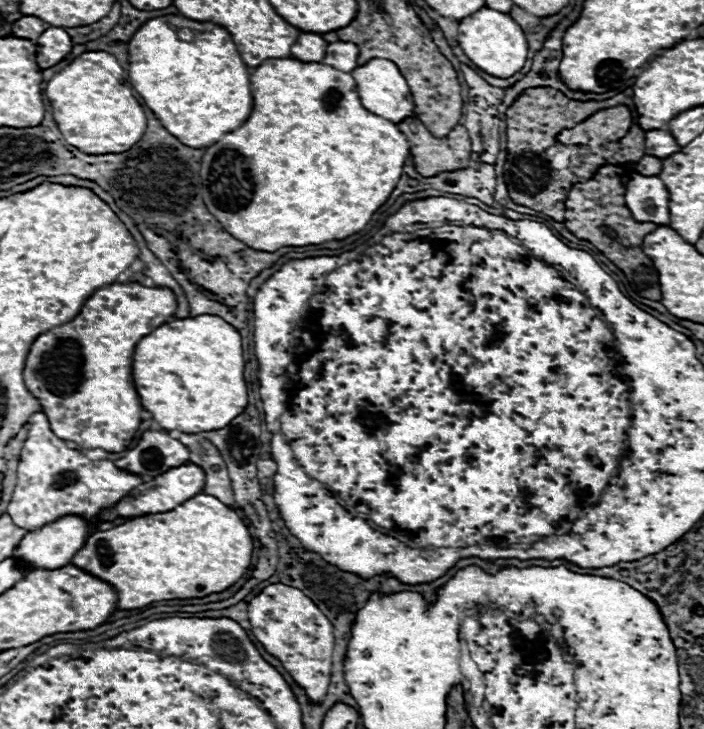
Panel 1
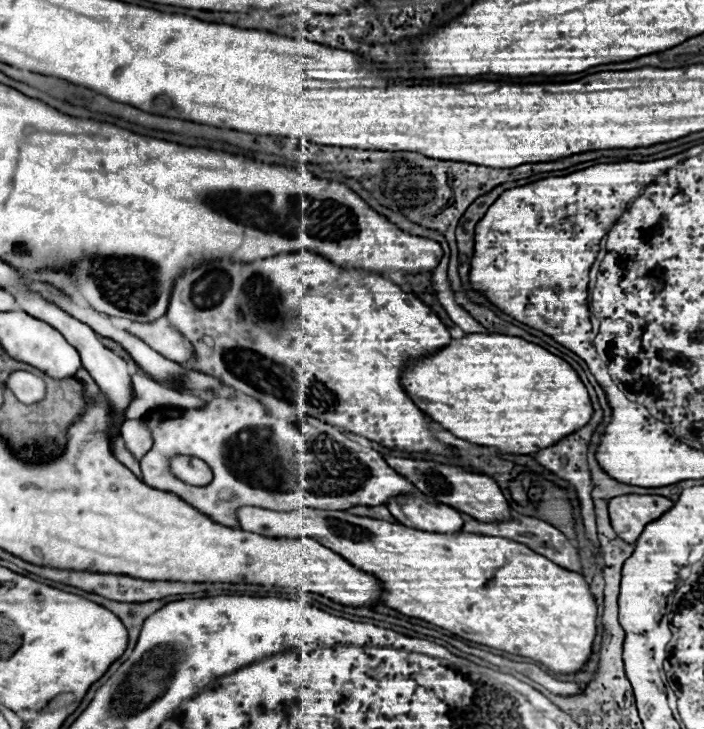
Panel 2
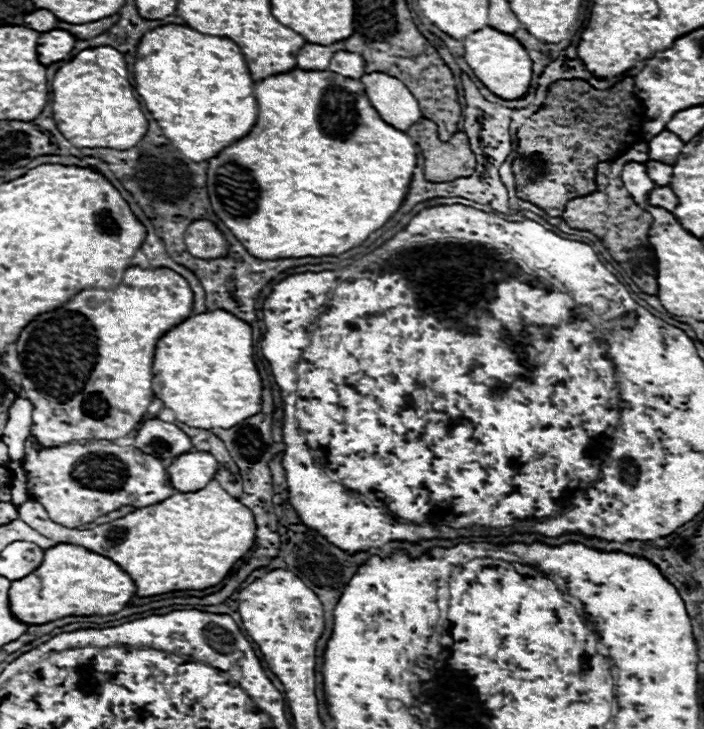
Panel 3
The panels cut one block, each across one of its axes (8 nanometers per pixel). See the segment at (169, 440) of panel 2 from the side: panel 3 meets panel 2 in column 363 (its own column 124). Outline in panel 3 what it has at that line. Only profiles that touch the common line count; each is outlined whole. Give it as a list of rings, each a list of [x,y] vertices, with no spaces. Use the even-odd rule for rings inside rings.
[[[28,438],[24,472],[30,498],[36,498],[54,522],[68,528],[94,522],[98,516],[118,510],[120,506],[142,508],[176,494],[176,488],[168,482],[162,460],[140,452],[136,446],[118,446],[108,440],[64,444],[38,452],[34,438]]]

